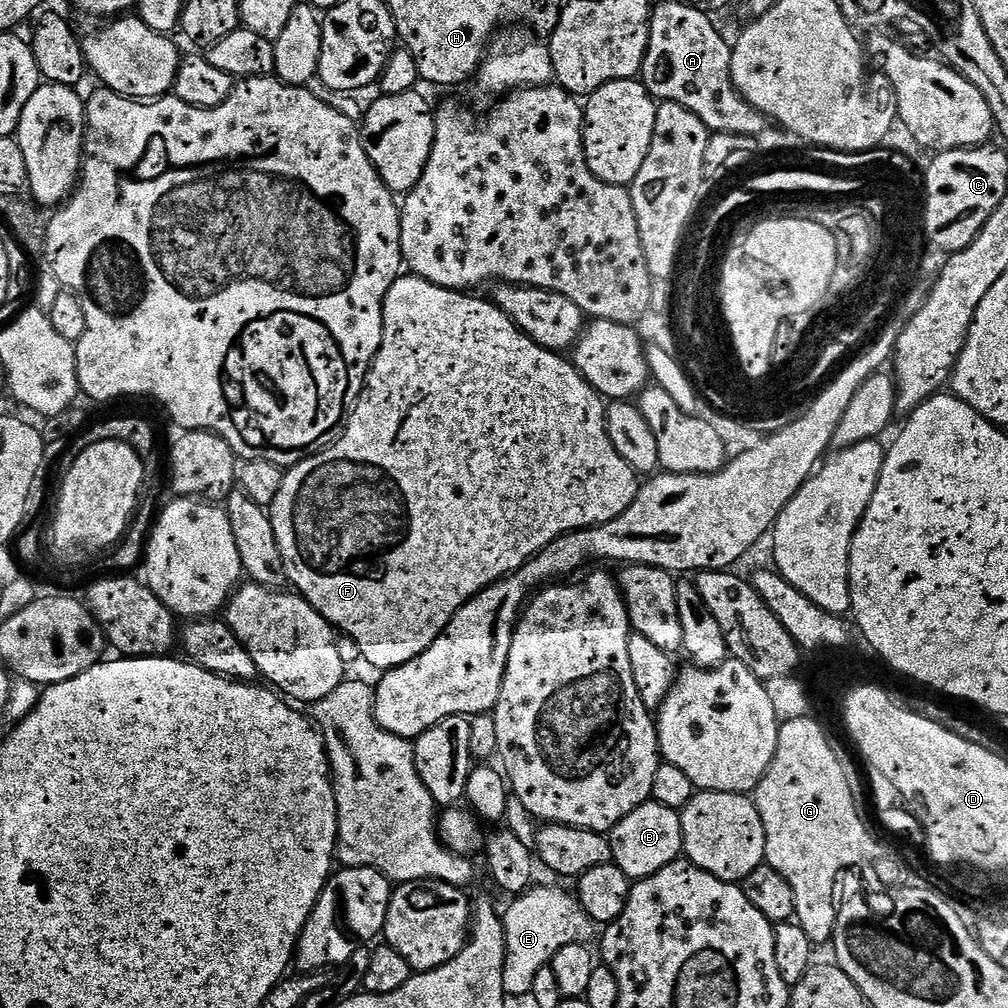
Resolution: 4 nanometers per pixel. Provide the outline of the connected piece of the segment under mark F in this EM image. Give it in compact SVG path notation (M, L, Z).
M411 274L401 275L390 286L390 290L384 299L384 333L382 334L382 346L378 354L372 359L372 366L368 369L368 376L364 379L364 388L360 392L360 397L356 400L356 405L352 408L352 417L348 419L348 425L344 427L344 432L328 448L323 448L315 456L308 456L302 462L298 462L293 468L284 472L284 481L270 506L270 515L274 534L278 542L278 550L282 554L284 563L284 575L287 583L305 600L310 606L329 621L332 627L339 630L343 635L354 638L358 642L361 657L365 661L369 660L374 667L379 670L387 670L402 666L410 662L416 655L422 654L431 644L438 639L439 634L446 630L447 624L454 618L456 611L474 598L484 588L490 587L493 583L503 579L504 576L516 572L532 556L536 556L548 544L554 542L560 536L577 532L580 529L593 528L596 525L610 522L618 518L634 502L637 492L640 491L641 481L636 481L637 469L633 465L624 461L622 453L616 449L612 439L608 436L608 418L606 415L606 404L599 392L595 392L587 382L580 377L580 371L576 365L569 362L563 355L551 352L549 348L543 348L534 343L533 340L522 330L506 313L496 307L495 303L484 300L475 300L475 295L465 294L460 290L450 288L440 288L437 284L432 284L428 280L423 280L420 276Z

